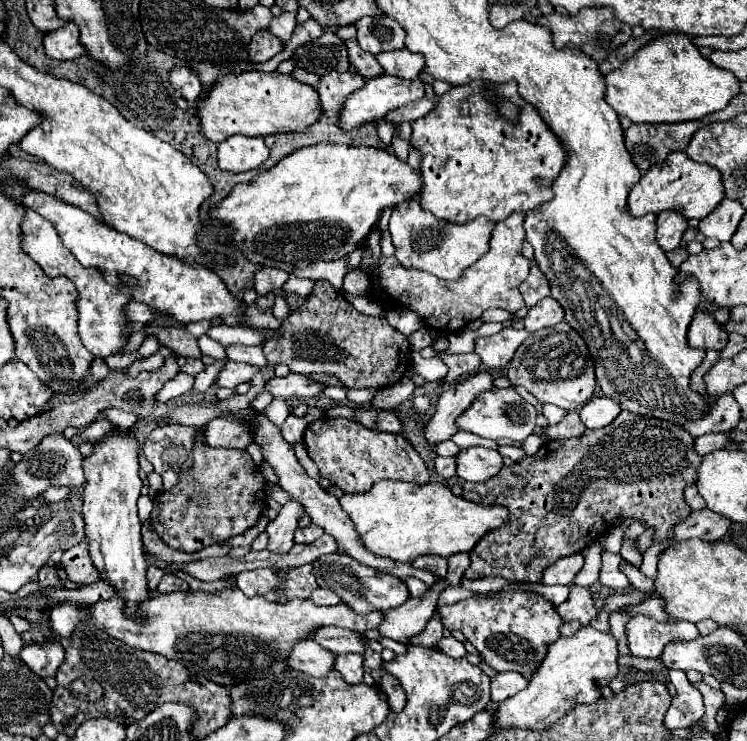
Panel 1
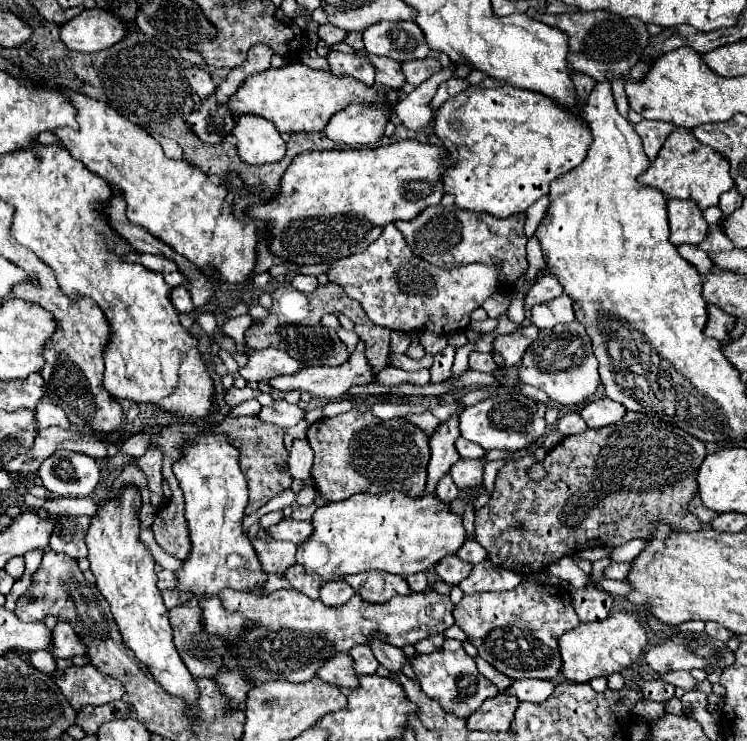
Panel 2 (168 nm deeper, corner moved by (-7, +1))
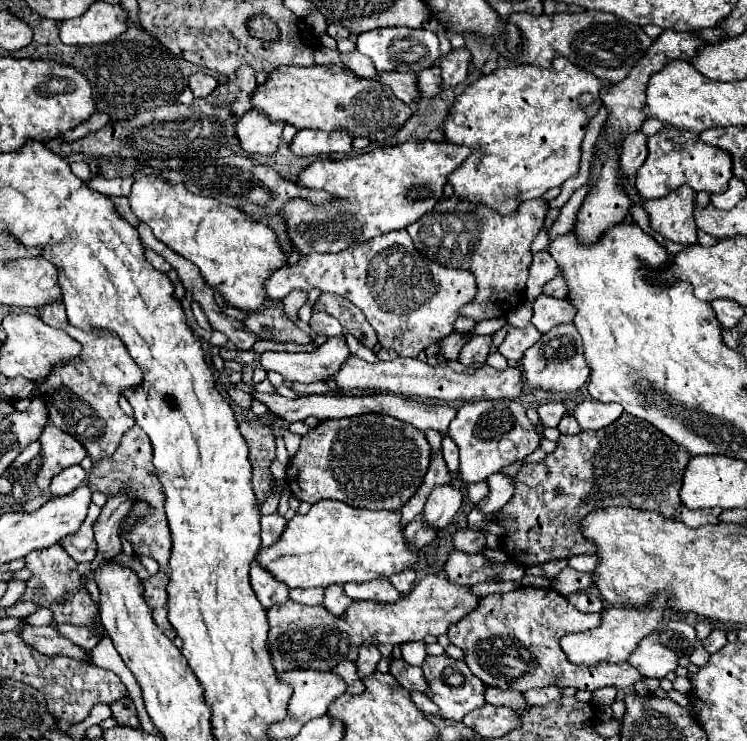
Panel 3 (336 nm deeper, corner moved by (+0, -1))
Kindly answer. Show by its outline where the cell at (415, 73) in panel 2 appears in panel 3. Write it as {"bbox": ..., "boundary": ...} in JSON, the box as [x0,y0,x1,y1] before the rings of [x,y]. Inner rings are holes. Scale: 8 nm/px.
{"bbox":[417,66,441,96],"boundary":[[[439,66],[423,70],[417,74],[419,78],[419,90],[423,96],[437,96],[437,92],[441,92],[441,70]]]}

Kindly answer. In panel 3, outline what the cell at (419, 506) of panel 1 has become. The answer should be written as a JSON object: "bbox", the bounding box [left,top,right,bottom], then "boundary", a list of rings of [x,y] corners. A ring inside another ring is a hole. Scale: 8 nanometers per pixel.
{"bbox":[255,500,419,588],"boundary":[[[319,500],[311,506],[307,514],[295,514],[287,520],[285,534],[273,546],[259,548],[255,560],[261,568],[269,570],[273,578],[283,582],[287,588],[315,588],[315,586],[331,586],[331,584],[347,584],[347,582],[365,582],[383,576],[391,576],[393,572],[401,572],[403,568],[411,568],[419,562],[417,550],[405,546],[403,528],[399,522],[399,512],[373,512],[363,508],[351,508],[337,500]]]}

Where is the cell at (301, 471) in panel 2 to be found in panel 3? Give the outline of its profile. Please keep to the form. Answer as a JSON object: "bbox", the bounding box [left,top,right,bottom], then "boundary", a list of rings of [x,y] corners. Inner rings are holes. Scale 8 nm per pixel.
{"bbox":[283,430,301,456],"boundary":[[[285,430],[285,432],[283,432],[283,440],[285,440],[285,446],[287,446],[289,456],[295,456],[295,452],[297,452],[297,448],[299,448],[301,436],[299,436],[299,434],[293,434],[291,430]]]}

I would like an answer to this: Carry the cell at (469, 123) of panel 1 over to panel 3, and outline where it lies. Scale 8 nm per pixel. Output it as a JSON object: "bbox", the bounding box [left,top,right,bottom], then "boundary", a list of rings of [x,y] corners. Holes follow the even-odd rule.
{"bbox":[443,56,611,214],"boundary":[[[557,56],[551,68],[503,64],[495,72],[481,76],[455,100],[443,124],[445,138],[449,142],[473,148],[473,154],[449,176],[449,184],[453,184],[455,194],[473,202],[481,202],[501,214],[511,214],[521,200],[539,198],[549,188],[561,186],[567,178],[577,176],[581,162],[581,142],[587,122],[601,108],[599,92],[603,86],[611,84],[601,82],[591,72],[573,66],[563,56]],[[583,92],[589,92],[595,98],[587,110],[583,110],[577,102],[579,94]]]}

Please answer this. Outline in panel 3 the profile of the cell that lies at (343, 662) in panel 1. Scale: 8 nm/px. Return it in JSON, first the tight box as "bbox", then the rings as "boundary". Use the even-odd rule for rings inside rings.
{"bbox":[357,644,381,678],"boundary":[[[361,644],[359,648],[359,658],[357,658],[357,670],[359,676],[365,678],[377,670],[377,662],[381,660],[381,652],[377,650],[375,644]]]}

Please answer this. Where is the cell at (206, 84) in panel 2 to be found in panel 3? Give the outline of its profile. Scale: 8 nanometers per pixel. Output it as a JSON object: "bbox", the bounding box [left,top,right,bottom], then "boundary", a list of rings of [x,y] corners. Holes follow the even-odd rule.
{"bbox":[189,72,217,98],"boundary":[[[195,72],[195,74],[189,76],[189,88],[193,90],[195,98],[205,98],[217,88],[217,80],[213,76],[209,76],[209,74]]]}

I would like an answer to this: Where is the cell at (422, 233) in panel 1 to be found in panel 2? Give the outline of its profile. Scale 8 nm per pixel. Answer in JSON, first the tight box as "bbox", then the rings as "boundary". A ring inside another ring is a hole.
{"bbox":[394,196,526,288],"boundary":[[[444,196],[440,204],[428,206],[412,220],[400,220],[394,226],[404,234],[408,248],[422,260],[438,268],[454,268],[470,262],[498,262],[504,272],[504,286],[512,288],[514,282],[526,272],[526,242],[524,236],[526,214],[518,214],[506,220],[500,220],[490,214],[476,214],[458,210],[452,196]]]}

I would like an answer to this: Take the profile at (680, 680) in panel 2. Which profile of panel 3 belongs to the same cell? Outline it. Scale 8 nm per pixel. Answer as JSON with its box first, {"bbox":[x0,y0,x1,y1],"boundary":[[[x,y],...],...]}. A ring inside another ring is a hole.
{"bbox":[449,588,641,692],"boundary":[[[517,588],[509,594],[491,594],[481,600],[479,608],[449,628],[451,644],[465,652],[465,664],[485,684],[499,690],[527,692],[543,686],[597,690],[605,686],[631,688],[641,674],[627,662],[621,664],[605,661],[586,667],[571,664],[559,640],[565,634],[584,632],[596,628],[601,614],[585,614],[567,602],[555,590],[543,588]]]}

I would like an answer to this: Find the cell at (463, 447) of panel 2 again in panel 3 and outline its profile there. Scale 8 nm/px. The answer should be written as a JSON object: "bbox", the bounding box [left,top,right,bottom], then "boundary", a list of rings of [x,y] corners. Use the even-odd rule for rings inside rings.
{"bbox":[441,436,459,472],"boundary":[[[443,436],[441,454],[443,454],[443,460],[445,460],[449,472],[455,472],[459,468],[459,448],[457,448],[457,444],[453,444],[453,440],[449,436]]]}

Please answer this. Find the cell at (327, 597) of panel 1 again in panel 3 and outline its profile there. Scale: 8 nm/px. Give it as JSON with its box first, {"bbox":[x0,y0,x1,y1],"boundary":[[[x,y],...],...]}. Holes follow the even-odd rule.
{"bbox":[323,586,353,616],"boundary":[[[329,586],[329,588],[325,588],[323,606],[325,606],[333,616],[345,616],[349,604],[353,604],[353,600],[345,594],[345,590],[343,590],[341,586]]]}

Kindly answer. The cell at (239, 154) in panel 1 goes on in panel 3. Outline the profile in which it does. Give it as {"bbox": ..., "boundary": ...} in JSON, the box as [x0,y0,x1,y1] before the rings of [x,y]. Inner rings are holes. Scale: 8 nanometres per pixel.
{"bbox":[237,110,285,154],"boundary":[[[261,110],[247,112],[237,122],[237,138],[241,148],[249,154],[275,154],[277,146],[281,144],[281,132],[285,122],[273,122],[263,116]]]}

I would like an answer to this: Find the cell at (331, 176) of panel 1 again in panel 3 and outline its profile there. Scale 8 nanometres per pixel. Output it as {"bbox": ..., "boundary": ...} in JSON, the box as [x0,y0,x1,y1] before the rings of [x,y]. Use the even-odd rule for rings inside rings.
{"bbox":[283,140,473,254],"boundary":[[[423,140],[375,148],[345,160],[315,160],[301,172],[299,184],[325,190],[337,200],[321,206],[311,204],[309,200],[291,200],[285,204],[283,214],[287,218],[287,234],[293,248],[301,254],[309,254],[317,244],[317,252],[341,252],[355,242],[407,228],[439,202],[449,174],[459,168],[471,152],[473,150],[467,146],[457,146],[453,142]]]}

